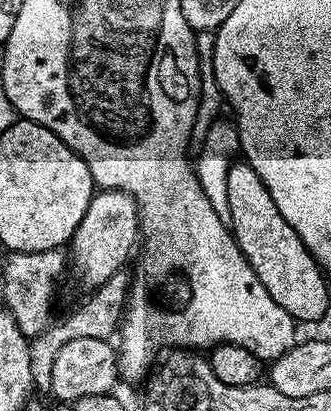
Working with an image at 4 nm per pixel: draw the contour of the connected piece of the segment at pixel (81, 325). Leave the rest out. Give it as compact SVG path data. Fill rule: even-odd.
M123 267L114 273L108 281L89 294L91 296L86 302L80 304L58 323L49 324L49 327L42 333L29 340L30 375L32 384L38 391L40 389L45 393L51 392L54 358L68 339L91 337L98 340L111 340L115 336L122 317L122 308L127 300L127 294L132 283L131 274L128 275L128 271L127 268Z

